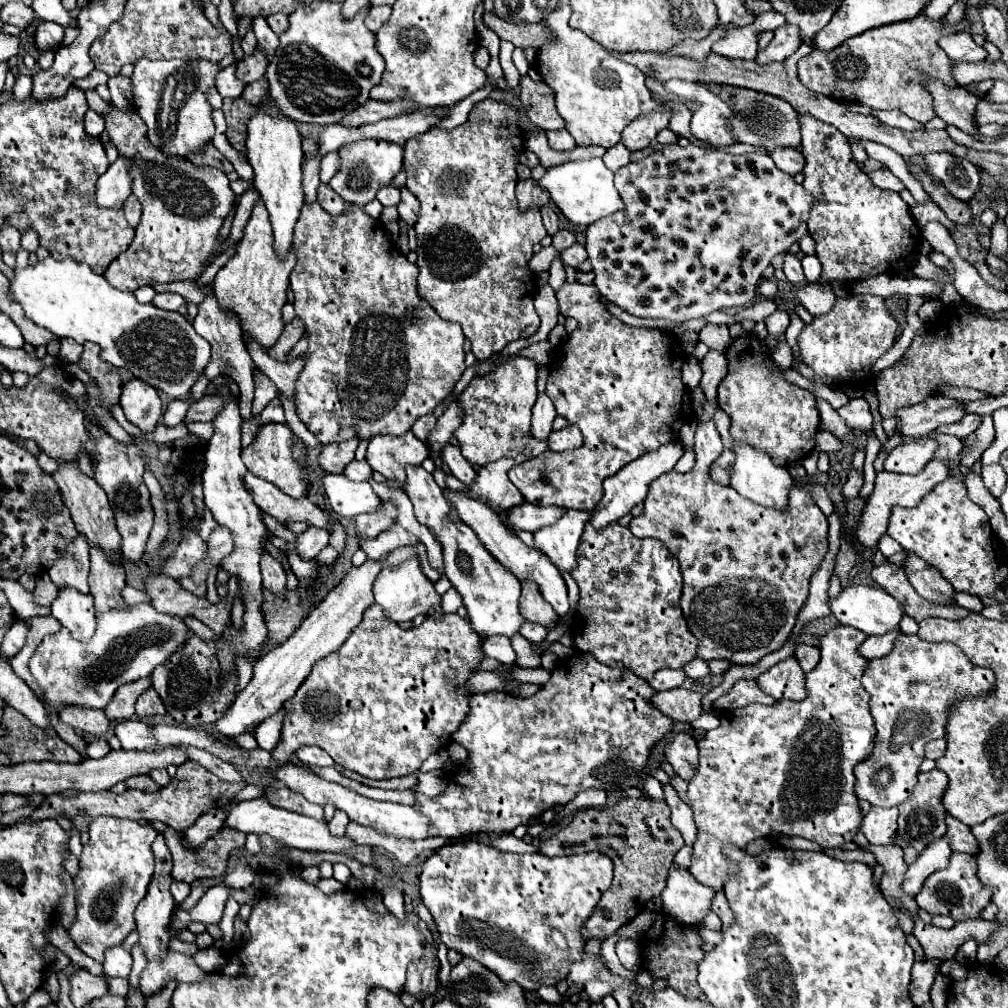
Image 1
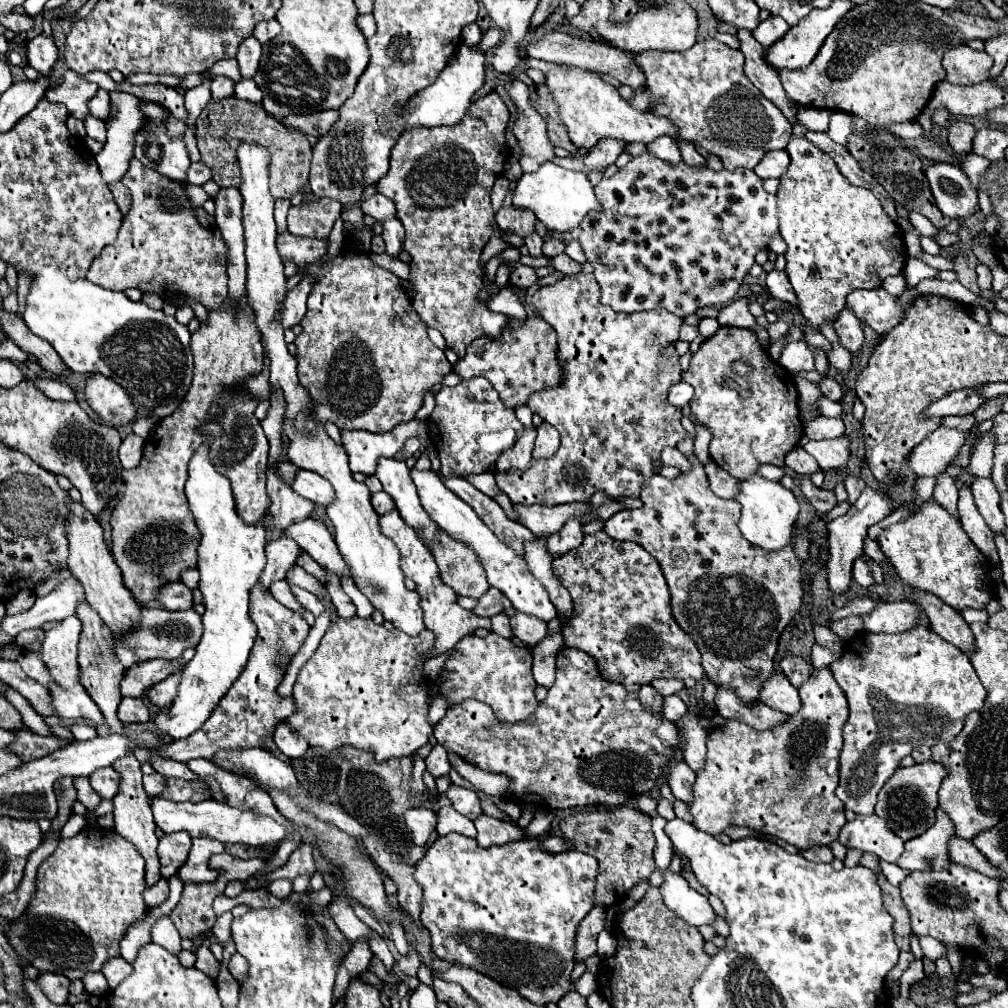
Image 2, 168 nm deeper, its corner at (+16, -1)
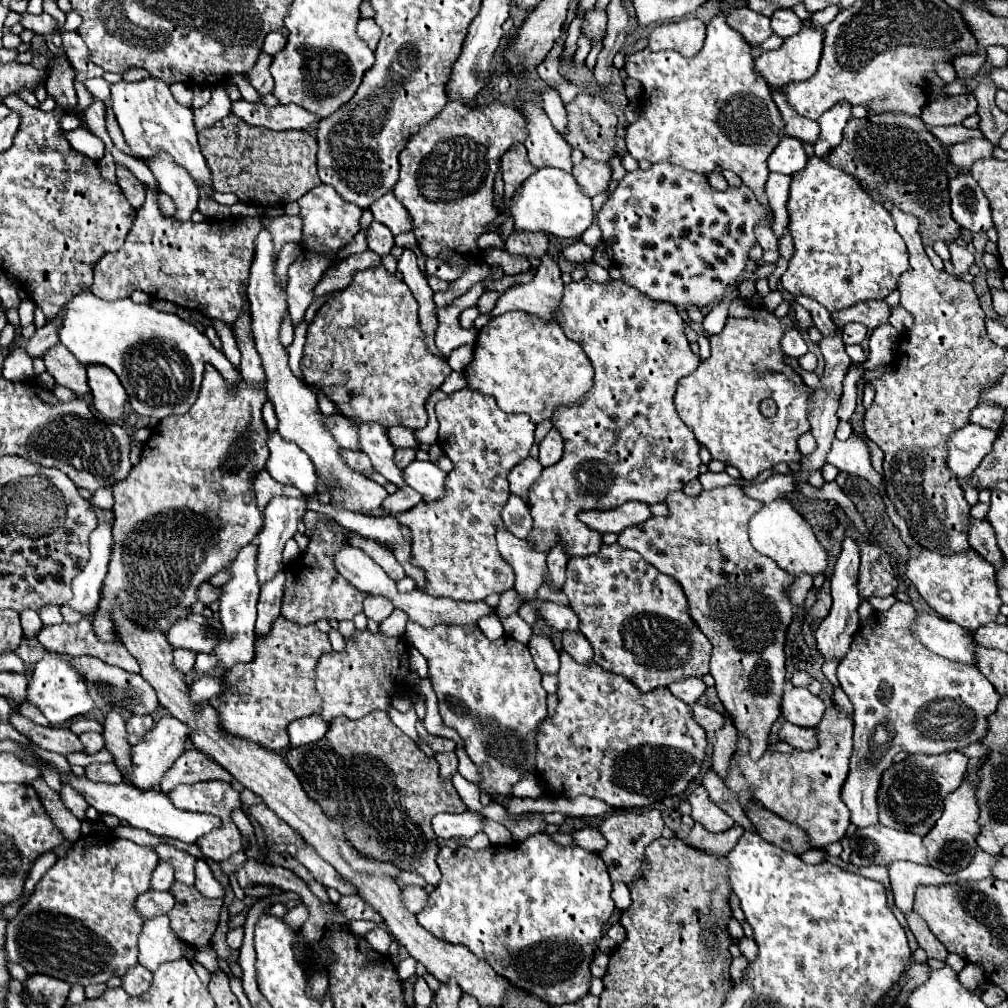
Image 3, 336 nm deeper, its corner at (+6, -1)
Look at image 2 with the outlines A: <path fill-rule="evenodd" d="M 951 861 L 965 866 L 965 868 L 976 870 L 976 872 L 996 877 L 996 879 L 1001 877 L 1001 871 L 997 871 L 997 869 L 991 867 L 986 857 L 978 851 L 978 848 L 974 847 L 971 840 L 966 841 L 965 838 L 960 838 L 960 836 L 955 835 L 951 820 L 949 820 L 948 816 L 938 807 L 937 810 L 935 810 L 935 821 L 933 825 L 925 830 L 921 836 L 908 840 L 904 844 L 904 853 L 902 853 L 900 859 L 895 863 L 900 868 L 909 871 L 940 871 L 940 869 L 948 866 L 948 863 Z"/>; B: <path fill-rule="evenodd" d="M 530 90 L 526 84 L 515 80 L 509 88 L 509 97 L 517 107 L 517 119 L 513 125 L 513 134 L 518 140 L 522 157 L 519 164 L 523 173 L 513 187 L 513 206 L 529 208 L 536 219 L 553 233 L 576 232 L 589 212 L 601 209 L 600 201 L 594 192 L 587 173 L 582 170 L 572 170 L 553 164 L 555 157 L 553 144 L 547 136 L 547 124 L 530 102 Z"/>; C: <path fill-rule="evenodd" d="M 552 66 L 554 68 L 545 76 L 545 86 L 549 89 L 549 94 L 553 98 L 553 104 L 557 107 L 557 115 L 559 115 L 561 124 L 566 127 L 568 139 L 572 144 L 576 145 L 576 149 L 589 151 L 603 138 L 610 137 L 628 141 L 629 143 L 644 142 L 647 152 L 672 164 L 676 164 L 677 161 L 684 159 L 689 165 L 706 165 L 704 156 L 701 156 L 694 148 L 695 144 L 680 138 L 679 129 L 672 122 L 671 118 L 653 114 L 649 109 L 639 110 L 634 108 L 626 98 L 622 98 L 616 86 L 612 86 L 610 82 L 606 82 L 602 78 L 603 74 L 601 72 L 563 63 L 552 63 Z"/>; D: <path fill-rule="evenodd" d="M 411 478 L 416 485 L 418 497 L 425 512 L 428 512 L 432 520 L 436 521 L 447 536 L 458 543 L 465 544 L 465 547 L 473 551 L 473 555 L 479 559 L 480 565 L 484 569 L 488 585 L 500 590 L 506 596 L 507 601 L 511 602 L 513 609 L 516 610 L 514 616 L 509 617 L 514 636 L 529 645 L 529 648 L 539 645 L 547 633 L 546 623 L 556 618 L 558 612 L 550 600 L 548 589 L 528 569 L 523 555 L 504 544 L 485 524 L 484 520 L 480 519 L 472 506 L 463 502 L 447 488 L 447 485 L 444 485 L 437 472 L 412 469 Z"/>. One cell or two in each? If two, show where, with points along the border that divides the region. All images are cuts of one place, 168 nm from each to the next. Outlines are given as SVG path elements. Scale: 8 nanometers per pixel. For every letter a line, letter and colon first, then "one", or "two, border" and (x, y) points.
A: two, border (955, 835), (948, 839), (946, 846), (947, 856), (951, 860)
B: two, border (551, 161), (544, 161), (533, 171), (523, 173)
C: two, border (645, 144), (659, 135), (669, 135), (676, 141), (680, 155), (683, 158)
D: two, border (516, 610), (535, 615), (546, 622)

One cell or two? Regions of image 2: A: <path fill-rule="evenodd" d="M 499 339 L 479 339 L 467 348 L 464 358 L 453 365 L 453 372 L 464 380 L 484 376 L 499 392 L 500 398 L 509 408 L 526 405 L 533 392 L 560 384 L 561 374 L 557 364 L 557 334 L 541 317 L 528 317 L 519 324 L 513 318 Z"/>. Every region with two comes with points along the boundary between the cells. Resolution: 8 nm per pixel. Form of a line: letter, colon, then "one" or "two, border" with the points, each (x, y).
A: one

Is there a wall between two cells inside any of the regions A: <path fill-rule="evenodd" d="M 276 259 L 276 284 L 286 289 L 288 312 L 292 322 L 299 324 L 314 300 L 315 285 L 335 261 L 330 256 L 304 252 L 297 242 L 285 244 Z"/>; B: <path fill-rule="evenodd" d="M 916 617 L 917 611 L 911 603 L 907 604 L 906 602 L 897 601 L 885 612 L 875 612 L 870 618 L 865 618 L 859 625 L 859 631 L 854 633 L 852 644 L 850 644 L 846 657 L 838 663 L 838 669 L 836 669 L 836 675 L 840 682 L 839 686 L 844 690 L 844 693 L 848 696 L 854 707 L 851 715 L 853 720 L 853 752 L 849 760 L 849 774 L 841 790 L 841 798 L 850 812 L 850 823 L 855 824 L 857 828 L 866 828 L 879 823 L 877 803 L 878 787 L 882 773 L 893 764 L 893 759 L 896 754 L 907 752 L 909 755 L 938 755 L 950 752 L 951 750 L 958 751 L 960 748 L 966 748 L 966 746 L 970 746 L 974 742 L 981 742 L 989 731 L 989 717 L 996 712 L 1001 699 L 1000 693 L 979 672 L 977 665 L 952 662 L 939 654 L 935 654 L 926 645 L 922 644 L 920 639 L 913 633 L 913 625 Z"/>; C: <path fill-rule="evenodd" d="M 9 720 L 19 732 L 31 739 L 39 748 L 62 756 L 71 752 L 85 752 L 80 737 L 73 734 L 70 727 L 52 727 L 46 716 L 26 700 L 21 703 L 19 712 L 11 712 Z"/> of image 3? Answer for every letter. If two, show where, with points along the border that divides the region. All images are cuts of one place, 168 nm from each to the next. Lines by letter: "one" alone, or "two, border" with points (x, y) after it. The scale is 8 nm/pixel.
A: two, border (304, 252), (288, 266), (286, 289)
B: one
C: two, border (17, 712), (35, 723), (50, 726)

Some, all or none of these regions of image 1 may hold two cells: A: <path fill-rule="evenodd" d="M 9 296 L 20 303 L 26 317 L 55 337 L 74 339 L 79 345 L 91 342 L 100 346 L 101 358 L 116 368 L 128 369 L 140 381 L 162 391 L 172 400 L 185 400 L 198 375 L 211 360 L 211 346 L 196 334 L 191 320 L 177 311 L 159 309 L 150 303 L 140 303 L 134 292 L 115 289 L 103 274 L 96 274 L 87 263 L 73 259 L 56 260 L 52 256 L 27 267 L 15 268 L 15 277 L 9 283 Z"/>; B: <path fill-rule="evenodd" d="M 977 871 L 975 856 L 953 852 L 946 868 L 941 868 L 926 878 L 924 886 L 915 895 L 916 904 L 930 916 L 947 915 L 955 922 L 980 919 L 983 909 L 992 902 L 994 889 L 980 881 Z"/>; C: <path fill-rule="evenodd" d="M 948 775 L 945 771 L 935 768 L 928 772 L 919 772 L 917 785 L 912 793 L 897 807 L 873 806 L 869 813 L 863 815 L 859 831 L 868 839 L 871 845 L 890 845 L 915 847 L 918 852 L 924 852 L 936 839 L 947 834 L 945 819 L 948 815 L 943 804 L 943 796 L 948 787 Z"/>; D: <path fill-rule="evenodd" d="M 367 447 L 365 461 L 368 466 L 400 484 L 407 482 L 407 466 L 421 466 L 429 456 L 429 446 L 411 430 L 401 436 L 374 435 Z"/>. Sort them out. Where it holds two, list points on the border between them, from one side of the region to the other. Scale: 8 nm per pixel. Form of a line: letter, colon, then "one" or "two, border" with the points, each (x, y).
A: one
B: one
C: two, border (897, 807), (897, 825), (895, 843)
D: one

